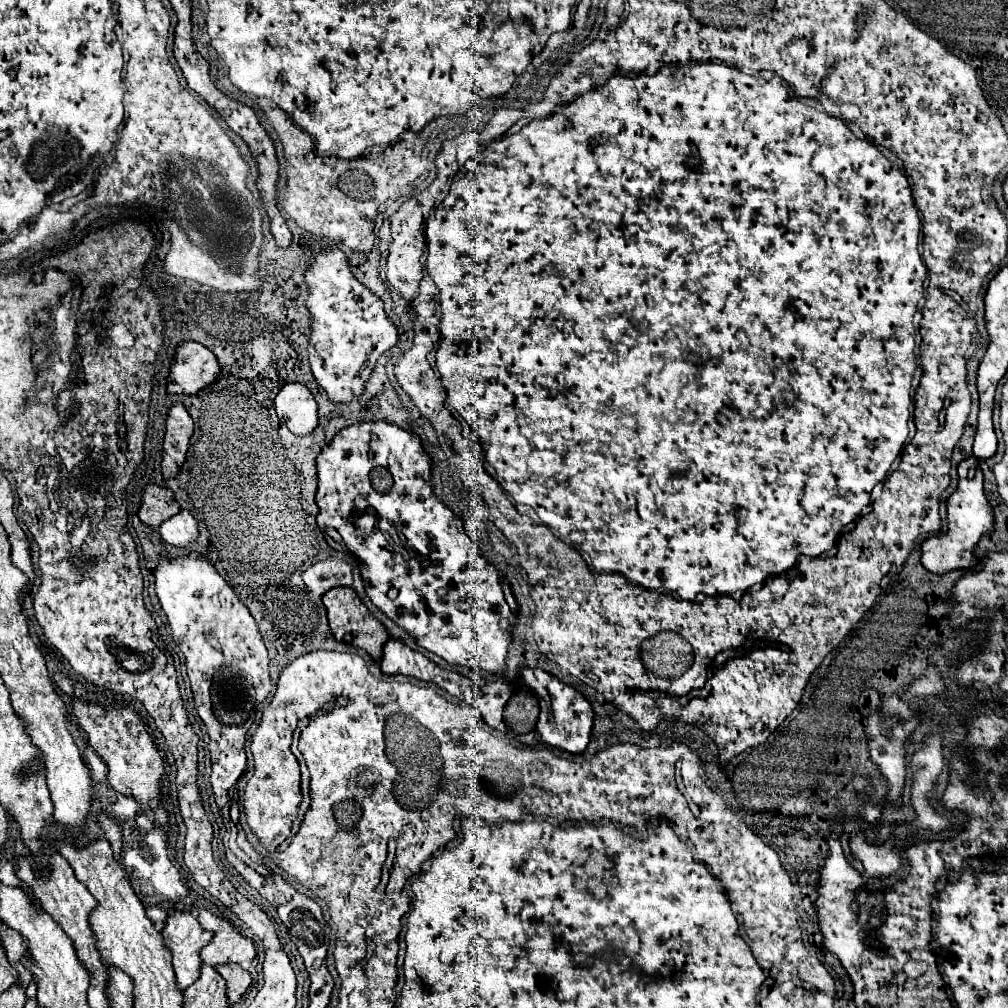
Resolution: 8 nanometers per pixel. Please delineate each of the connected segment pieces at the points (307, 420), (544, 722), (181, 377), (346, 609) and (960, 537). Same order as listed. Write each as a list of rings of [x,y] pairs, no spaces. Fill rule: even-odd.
[[[287,382],[279,390],[275,410],[287,428],[297,436],[305,436],[317,426],[317,402],[313,394],[299,382]]]
[[[535,670],[535,678],[547,690],[547,696],[539,696],[541,714],[539,714],[539,722],[535,726],[535,732],[539,732],[539,736],[541,736],[541,742],[549,744],[549,746],[557,746],[571,754],[585,752],[589,738],[591,738],[591,728],[593,728],[591,704],[575,688],[571,688],[569,684],[563,684],[561,680],[557,680],[555,676],[551,676],[543,670]]]
[[[185,342],[171,366],[167,392],[179,396],[195,396],[221,376],[219,362],[211,350],[197,342]]]
[[[349,586],[345,588],[331,588],[325,596],[323,596],[323,604],[327,608],[327,614],[329,614],[329,628],[335,636],[335,640],[341,640],[345,644],[353,644],[355,648],[361,648],[365,650],[375,662],[381,658],[381,652],[383,652],[383,646],[385,642],[389,640],[389,634],[385,630],[385,626],[381,622],[377,622],[369,610],[365,608],[365,604],[359,600],[357,592]]]
[[[975,456],[963,460],[957,468],[959,472],[959,486],[957,492],[949,496],[947,500],[947,518],[949,518],[949,530],[945,534],[939,534],[935,538],[927,538],[921,546],[921,564],[935,574],[947,574],[957,568],[971,568],[977,564],[977,556],[973,556],[973,550],[977,548],[979,540],[985,534],[991,534],[995,528],[995,516],[993,508],[987,502],[985,488],[983,488],[983,472],[979,466],[979,460]]]

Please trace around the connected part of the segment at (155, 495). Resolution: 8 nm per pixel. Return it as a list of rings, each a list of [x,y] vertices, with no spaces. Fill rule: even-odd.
[[[147,486],[143,492],[143,504],[139,508],[139,518],[149,528],[159,528],[165,520],[181,510],[173,492],[161,486]]]

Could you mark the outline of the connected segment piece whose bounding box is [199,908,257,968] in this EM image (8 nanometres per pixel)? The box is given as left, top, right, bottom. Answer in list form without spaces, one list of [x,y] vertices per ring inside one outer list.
[[[201,910],[199,912],[199,922],[205,930],[215,932],[213,940],[201,950],[201,958],[205,964],[211,966],[219,966],[219,964],[227,964],[227,962],[235,962],[241,964],[243,968],[247,968],[251,964],[251,960],[255,958],[255,946],[249,938],[245,938],[241,932],[237,932],[229,920],[215,916],[209,910]]]

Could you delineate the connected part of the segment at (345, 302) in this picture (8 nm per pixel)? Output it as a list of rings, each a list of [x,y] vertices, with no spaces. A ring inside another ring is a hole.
[[[339,248],[321,252],[307,270],[305,280],[309,284],[307,308],[313,318],[309,346],[313,376],[331,402],[347,404],[363,394],[379,356],[397,344],[397,328],[387,320],[383,302],[353,278]]]

